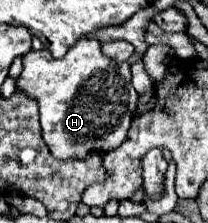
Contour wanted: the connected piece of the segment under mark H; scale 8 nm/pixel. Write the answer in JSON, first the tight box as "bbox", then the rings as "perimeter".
{"bbox":[16,39,138,159],"perimeter":[[[80,39],[76,47],[70,47],[62,59],[54,59],[48,49],[30,51],[22,57],[22,73],[16,79],[16,91],[22,91],[30,99],[38,101],[42,139],[50,153],[60,159],[86,159],[90,151],[112,151],[124,143],[130,123],[134,119],[134,109],[138,93],[130,81],[130,71],[120,71],[120,65],[100,53],[100,41]]]}

